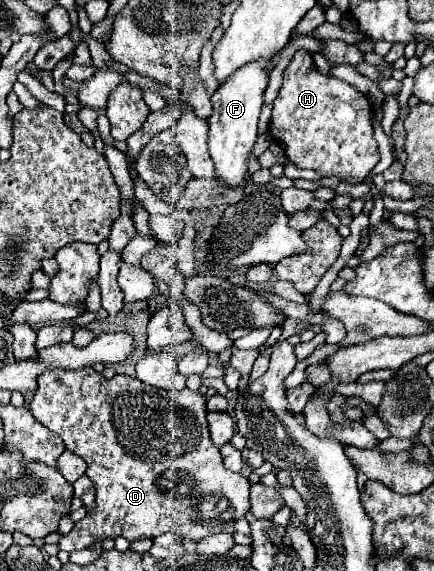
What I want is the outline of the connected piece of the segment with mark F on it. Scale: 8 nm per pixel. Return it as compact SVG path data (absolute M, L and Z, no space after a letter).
M254 62L250 66L242 66L226 86L218 86L218 90L212 94L212 116L208 118L208 146L210 146L210 156L216 166L216 180L224 188L238 188L248 170L248 156L252 154L254 142L256 142L256 124L262 108L262 94L268 86L268 76L266 68L270 62Z

